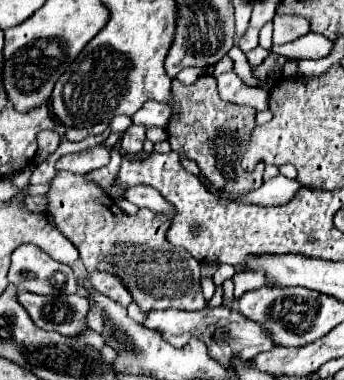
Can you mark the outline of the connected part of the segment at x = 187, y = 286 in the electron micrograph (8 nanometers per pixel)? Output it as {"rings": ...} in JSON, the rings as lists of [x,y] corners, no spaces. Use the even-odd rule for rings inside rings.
{"rings":[[[59,171],[51,183],[29,185],[27,194],[31,196],[47,194],[47,213],[53,217],[55,227],[79,249],[85,269],[89,273],[105,271],[119,277],[143,313],[157,311],[157,309],[199,311],[207,305],[199,285],[201,265],[183,247],[173,247],[167,241],[165,235],[169,229],[169,221],[165,221],[165,217],[157,217],[157,213],[149,213],[149,209],[139,209],[139,213],[131,217],[119,209],[119,205],[103,191],[101,185],[87,179],[87,175],[75,175],[65,171]]]}

